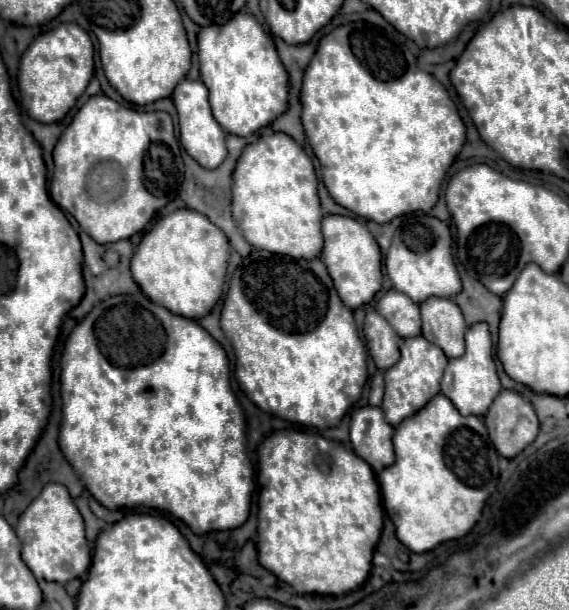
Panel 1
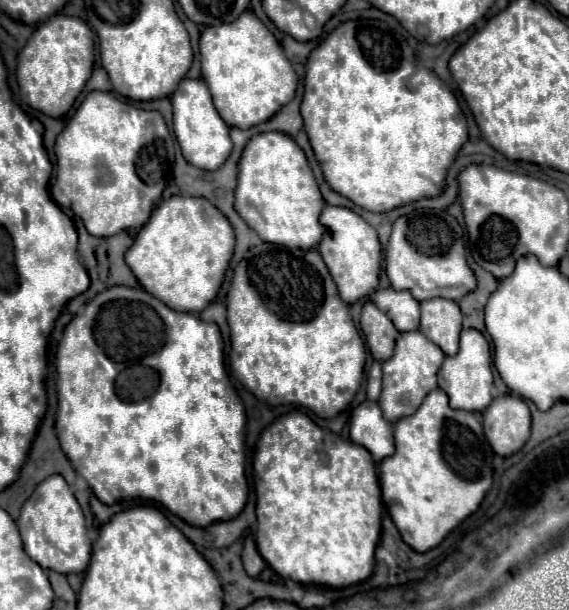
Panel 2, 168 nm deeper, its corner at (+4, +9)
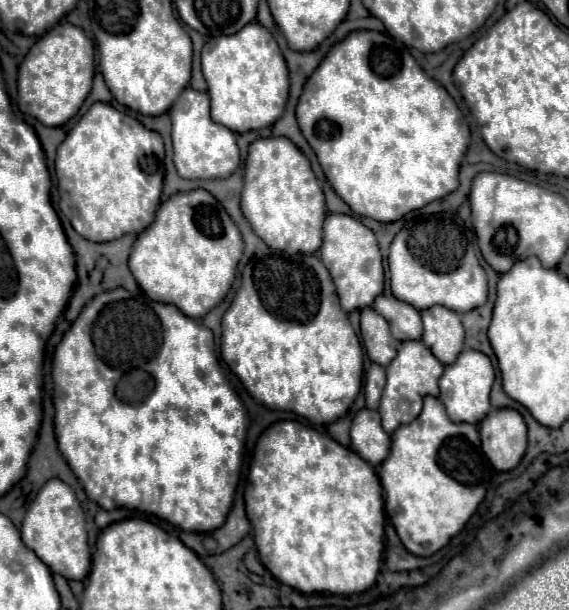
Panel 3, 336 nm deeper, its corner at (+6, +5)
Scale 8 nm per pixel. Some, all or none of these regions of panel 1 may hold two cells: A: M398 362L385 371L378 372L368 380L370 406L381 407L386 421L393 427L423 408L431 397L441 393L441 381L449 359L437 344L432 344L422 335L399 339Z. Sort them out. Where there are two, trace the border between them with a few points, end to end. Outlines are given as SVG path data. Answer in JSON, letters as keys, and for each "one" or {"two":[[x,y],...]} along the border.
{"A":{"two":[[382,372],[384,390],[381,406]]}}

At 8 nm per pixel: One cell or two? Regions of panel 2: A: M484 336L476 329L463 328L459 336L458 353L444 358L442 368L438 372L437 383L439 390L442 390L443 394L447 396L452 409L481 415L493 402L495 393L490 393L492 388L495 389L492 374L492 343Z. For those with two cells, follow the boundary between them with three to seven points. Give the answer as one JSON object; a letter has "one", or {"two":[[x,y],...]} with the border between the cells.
{"A":"one"}

